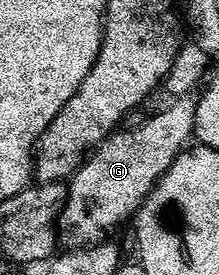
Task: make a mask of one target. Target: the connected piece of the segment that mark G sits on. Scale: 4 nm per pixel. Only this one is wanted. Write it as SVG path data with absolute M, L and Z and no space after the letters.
M197 90L179 94L174 103L150 116L143 125L115 130L75 169L59 217L59 240L63 246L71 249L95 244L107 234L105 231L120 221L128 221L137 212L155 182L191 142L198 94Z

